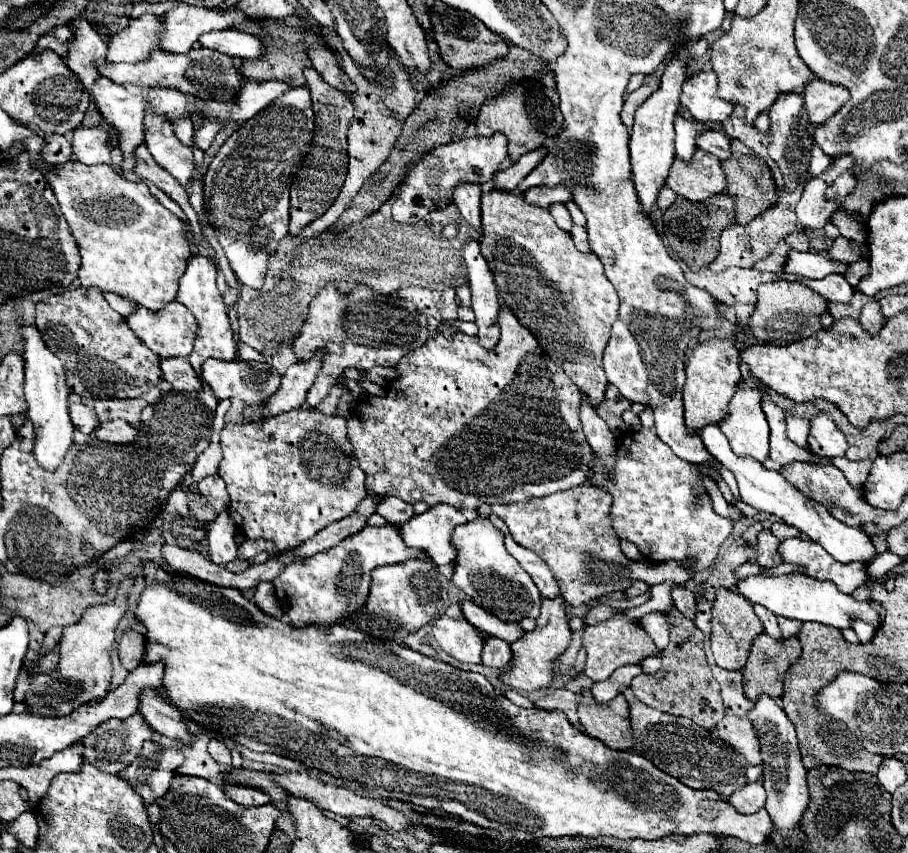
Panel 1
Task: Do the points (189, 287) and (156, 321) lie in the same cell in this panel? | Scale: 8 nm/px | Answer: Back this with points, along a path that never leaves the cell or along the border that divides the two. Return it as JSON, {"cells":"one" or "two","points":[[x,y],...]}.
{"cells":"two","points":[[175,301],[186,306],[193,314],[193,319],[196,319],[197,322],[197,332],[193,341],[194,347],[192,353],[187,357]]}

